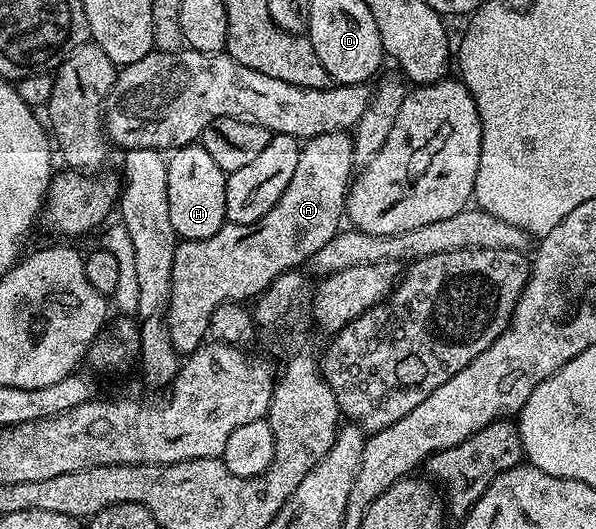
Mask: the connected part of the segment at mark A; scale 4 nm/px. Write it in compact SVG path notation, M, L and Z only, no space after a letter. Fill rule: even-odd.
M347 132L315 136L300 147L297 170L293 170L293 182L285 186L285 194L281 194L277 206L273 206L265 218L252 224L227 222L221 230L217 230L217 234L213 234L213 238L176 243L171 296L167 299L165 313L169 338L176 352L190 354L208 339L213 310L228 302L247 302L247 299L250 301L259 297L280 274L304 265L309 257L321 250L321 246L325 246L325 242L329 242L329 238L339 233L342 225L339 223L345 220L347 193L353 183L351 168L355 167L353 142Z

